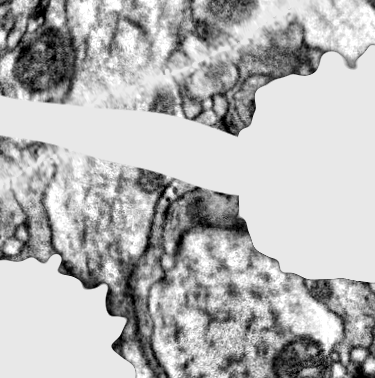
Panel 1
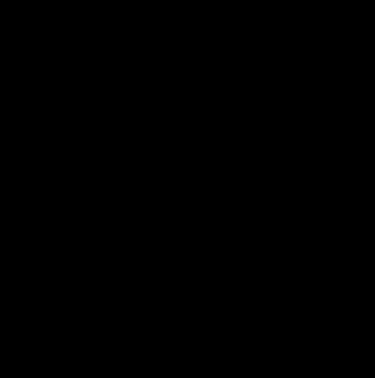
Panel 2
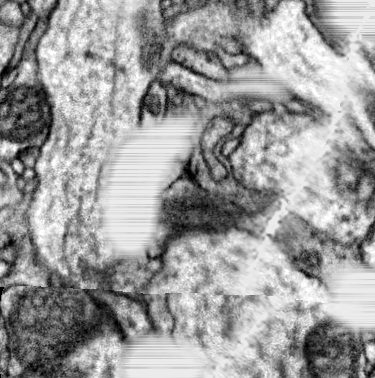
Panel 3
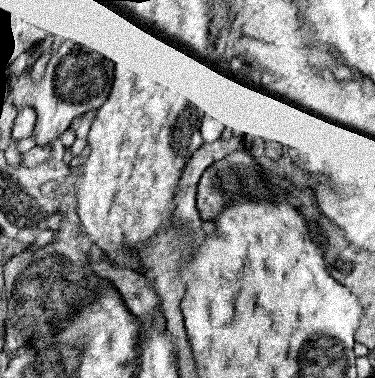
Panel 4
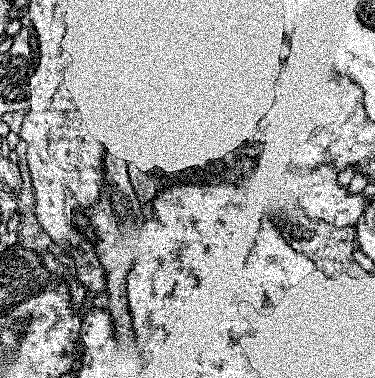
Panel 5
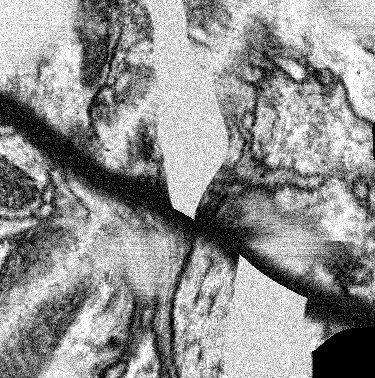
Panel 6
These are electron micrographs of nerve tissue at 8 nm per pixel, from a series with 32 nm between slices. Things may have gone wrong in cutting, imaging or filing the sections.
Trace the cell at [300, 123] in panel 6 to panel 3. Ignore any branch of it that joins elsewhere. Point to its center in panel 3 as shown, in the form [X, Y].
[277, 152]

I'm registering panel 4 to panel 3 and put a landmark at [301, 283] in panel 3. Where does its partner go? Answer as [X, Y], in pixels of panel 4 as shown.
[332, 291]

